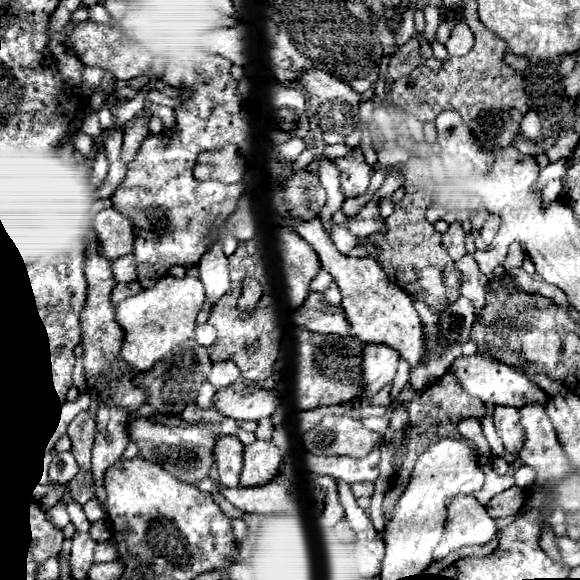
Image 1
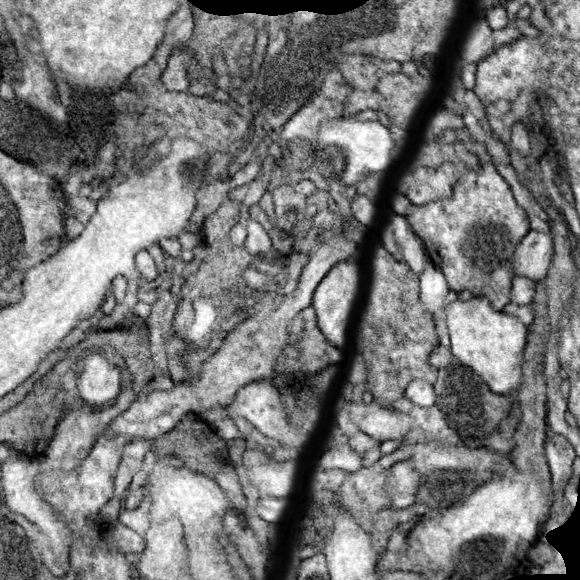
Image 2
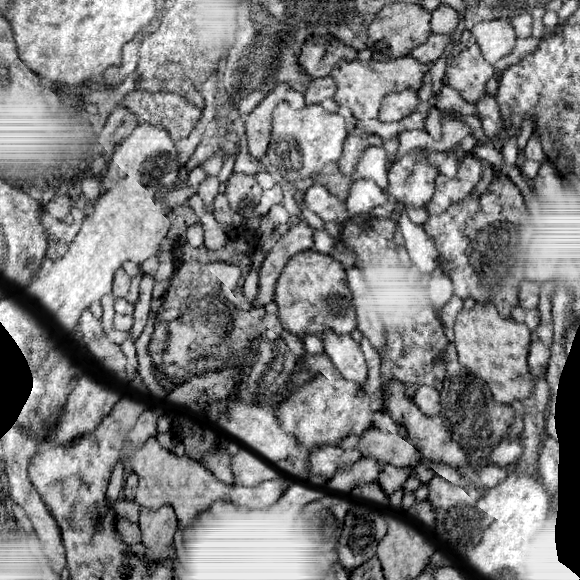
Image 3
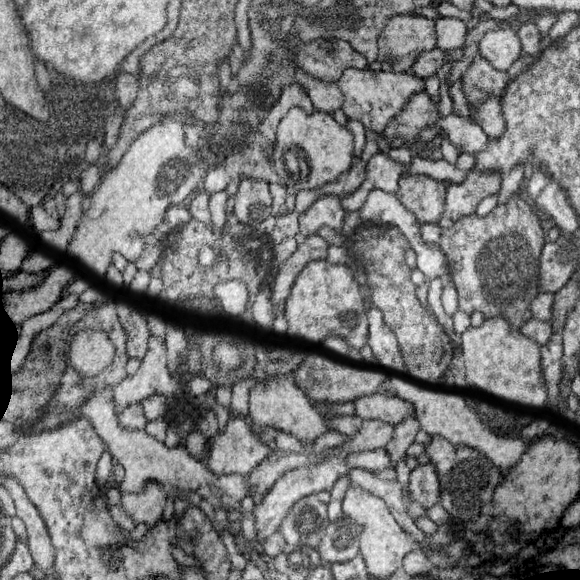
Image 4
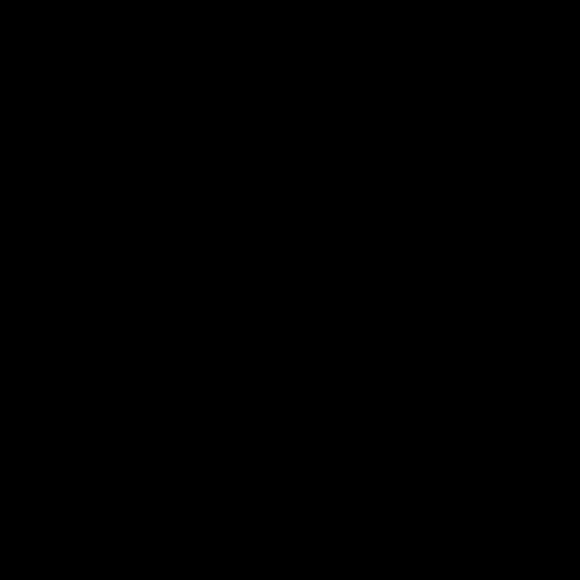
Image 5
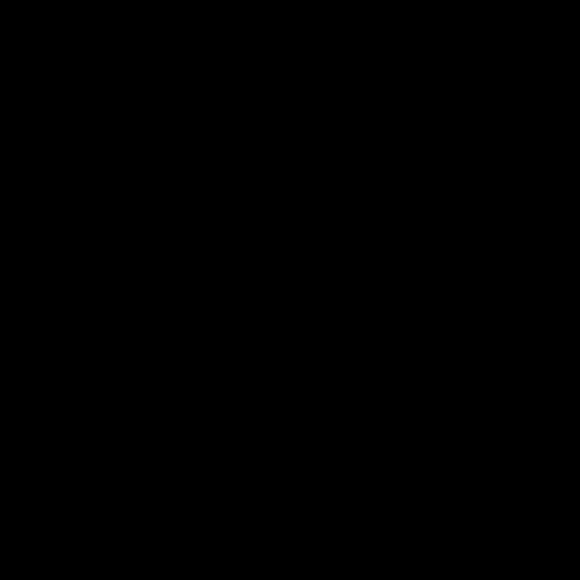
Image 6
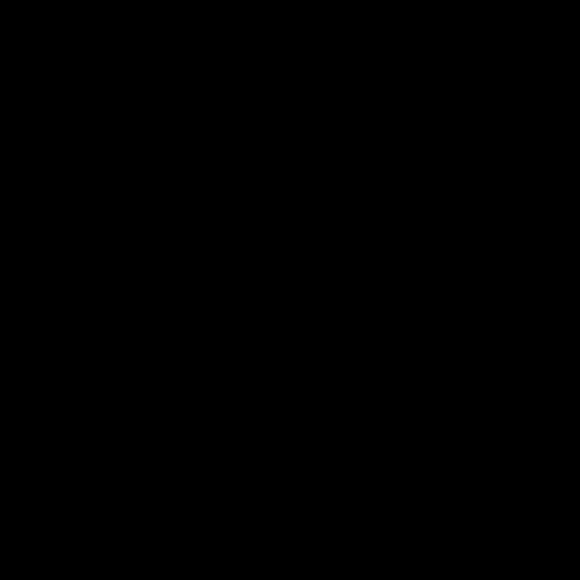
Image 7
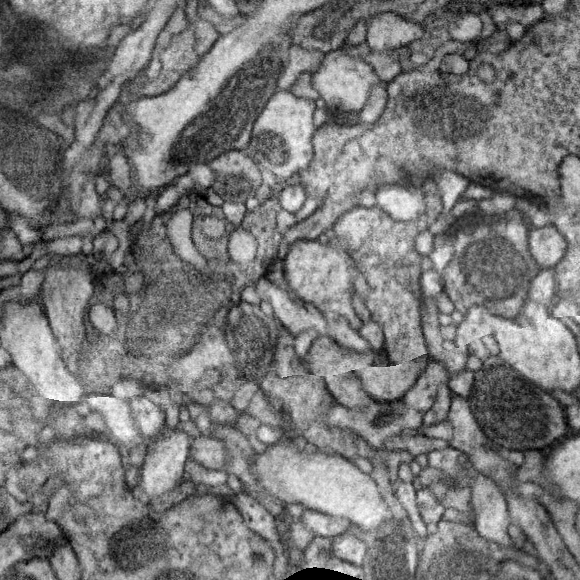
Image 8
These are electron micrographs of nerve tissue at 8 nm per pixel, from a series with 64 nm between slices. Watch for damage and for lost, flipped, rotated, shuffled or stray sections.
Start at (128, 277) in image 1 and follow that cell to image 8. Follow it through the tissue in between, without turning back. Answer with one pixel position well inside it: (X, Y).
(543, 286)

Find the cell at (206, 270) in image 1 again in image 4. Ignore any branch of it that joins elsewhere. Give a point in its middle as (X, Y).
(450, 296)

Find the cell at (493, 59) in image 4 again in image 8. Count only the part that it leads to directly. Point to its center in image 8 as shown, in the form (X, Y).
(468, 27)

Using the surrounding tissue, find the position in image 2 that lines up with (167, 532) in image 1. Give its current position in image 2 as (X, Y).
(472, 555)

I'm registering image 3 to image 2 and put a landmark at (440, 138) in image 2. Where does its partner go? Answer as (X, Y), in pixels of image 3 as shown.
(458, 146)

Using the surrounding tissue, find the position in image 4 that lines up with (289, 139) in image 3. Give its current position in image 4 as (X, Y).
(300, 150)

